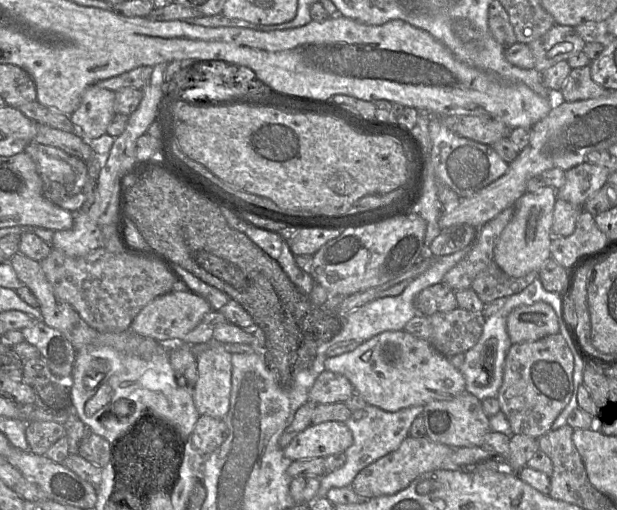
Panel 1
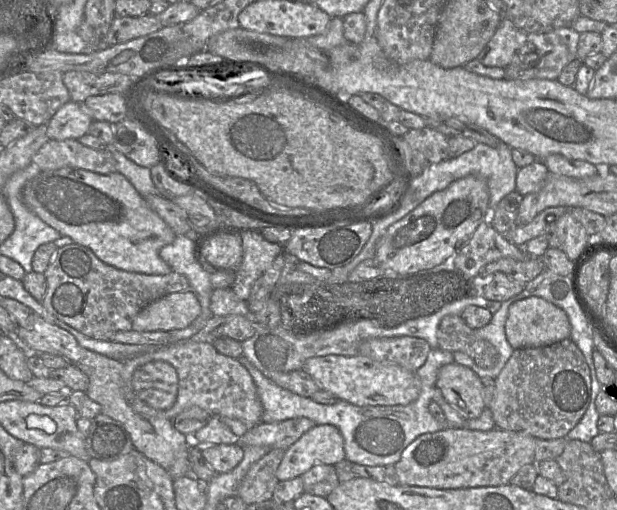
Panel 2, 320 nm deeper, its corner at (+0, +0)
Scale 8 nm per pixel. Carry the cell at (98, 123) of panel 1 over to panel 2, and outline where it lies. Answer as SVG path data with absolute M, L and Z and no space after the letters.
M70 100L61 106L47 123L47 136L52 140L78 140L88 134L92 122L83 105Z

